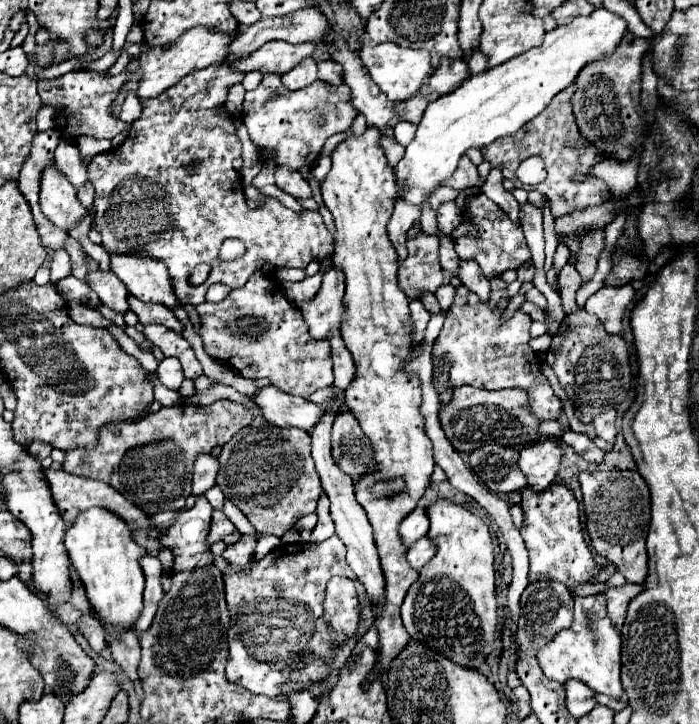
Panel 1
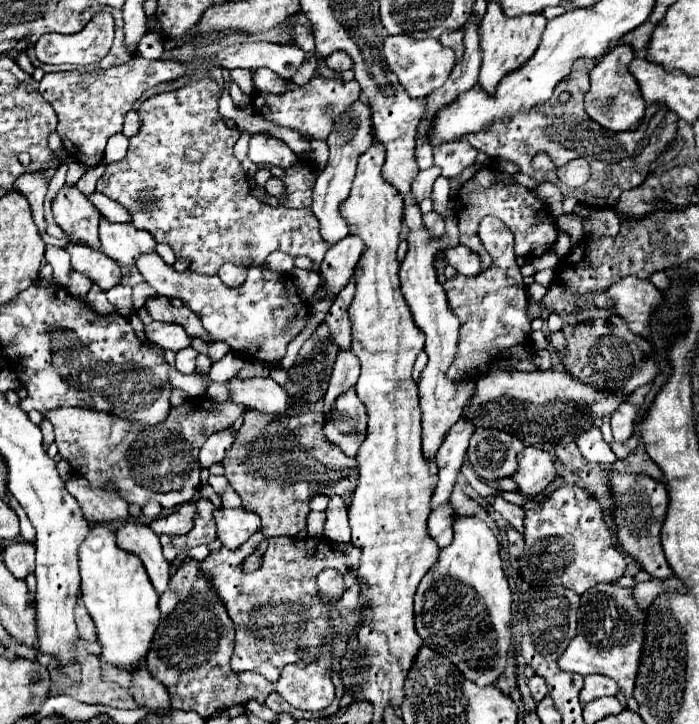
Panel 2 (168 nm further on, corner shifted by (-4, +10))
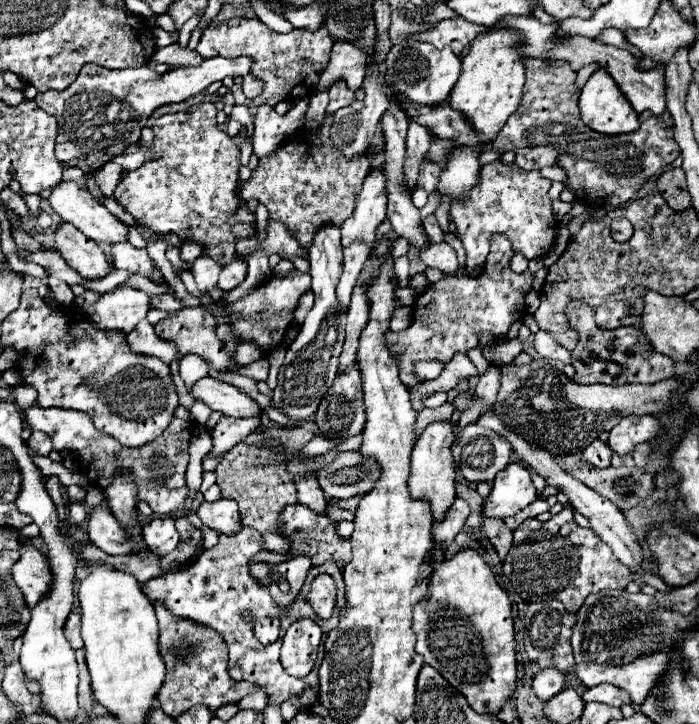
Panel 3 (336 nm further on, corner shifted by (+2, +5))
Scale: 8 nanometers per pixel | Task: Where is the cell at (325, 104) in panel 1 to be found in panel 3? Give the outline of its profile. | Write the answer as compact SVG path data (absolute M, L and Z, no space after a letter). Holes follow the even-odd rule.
M337 81L331 89L329 89L329 107L327 107L327 113L335 113L337 109L349 105L355 101L355 93L347 89L345 81Z

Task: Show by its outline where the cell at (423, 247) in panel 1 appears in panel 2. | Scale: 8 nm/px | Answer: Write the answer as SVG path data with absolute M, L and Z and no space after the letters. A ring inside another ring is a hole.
M429 212L423 216L423 224L427 228L427 232L433 236L433 238L441 238L445 234L445 222L443 218L437 214L437 212Z

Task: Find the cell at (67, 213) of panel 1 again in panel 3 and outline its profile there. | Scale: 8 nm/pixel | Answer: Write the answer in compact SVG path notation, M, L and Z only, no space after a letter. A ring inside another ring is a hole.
M61 225L55 247L67 265L85 279L101 279L111 271L111 263L107 261L103 249L73 225Z

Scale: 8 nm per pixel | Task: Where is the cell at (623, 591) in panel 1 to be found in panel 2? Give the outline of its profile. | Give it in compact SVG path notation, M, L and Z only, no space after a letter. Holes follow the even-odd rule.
M675 576L667 578L667 580L659 580L659 578L651 578L647 582L639 582L633 586L633 596L635 596L635 602L639 604L639 608L647 608L653 598L661 592L673 592L673 590L679 590L683 592L683 584L681 580L675 580Z

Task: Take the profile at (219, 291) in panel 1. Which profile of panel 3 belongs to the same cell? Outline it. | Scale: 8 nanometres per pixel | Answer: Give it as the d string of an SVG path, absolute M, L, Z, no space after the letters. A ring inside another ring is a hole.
M231 261L229 265L223 267L223 271L219 275L219 287L223 291L231 291L239 283L243 283L245 275L247 275L247 263L245 261Z

